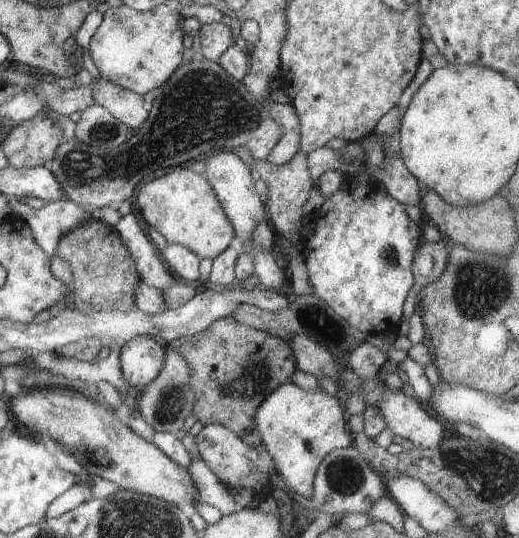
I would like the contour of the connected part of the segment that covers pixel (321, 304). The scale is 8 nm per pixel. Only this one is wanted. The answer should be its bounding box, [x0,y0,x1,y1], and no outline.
[231,296,366,358]

